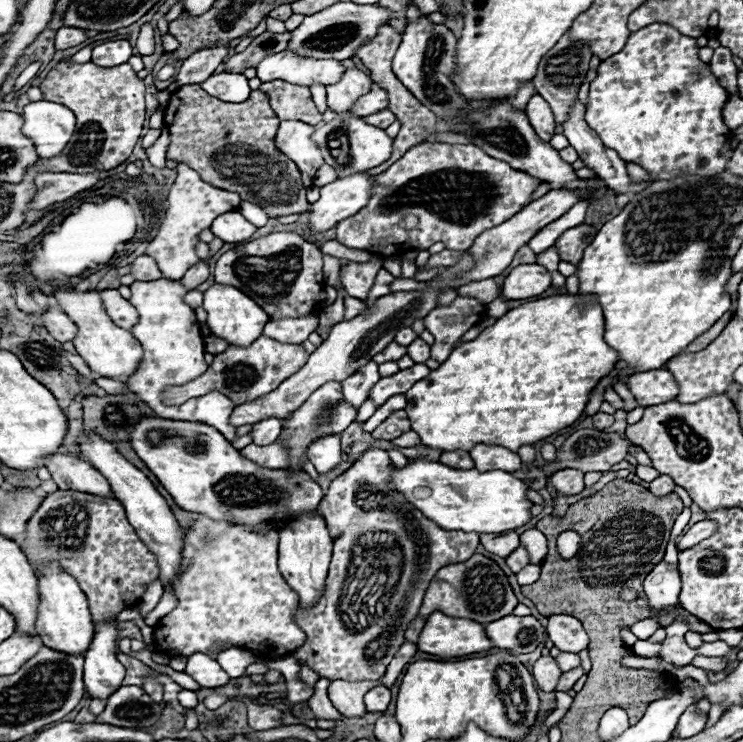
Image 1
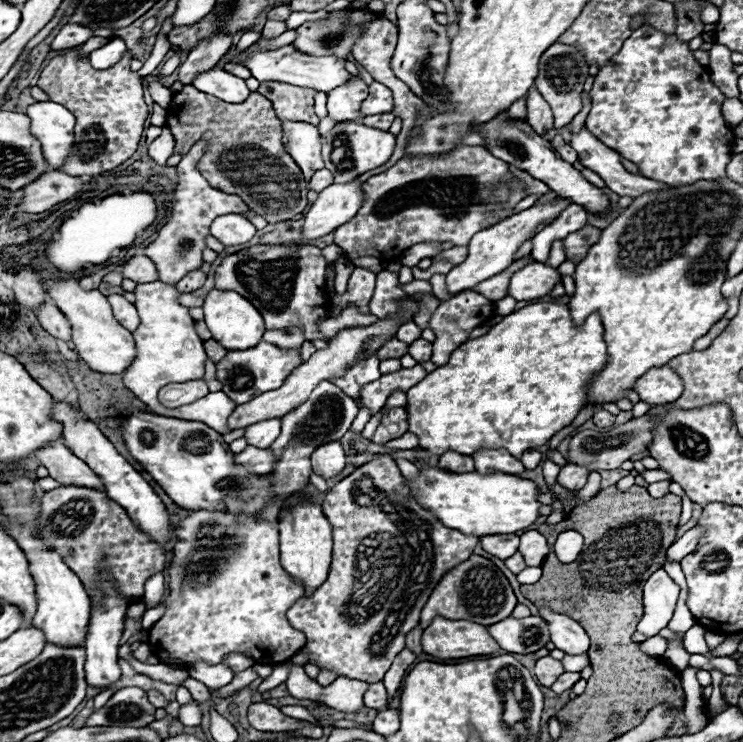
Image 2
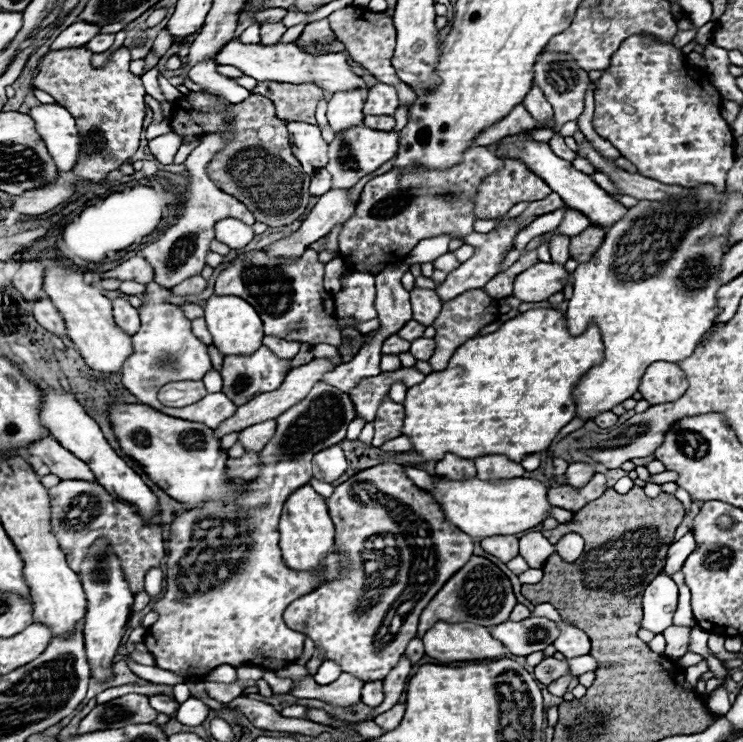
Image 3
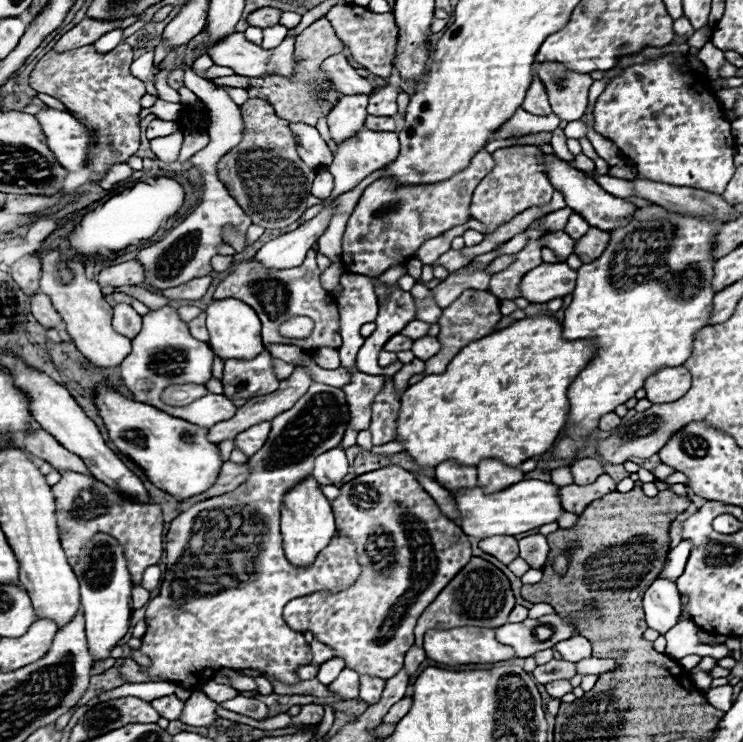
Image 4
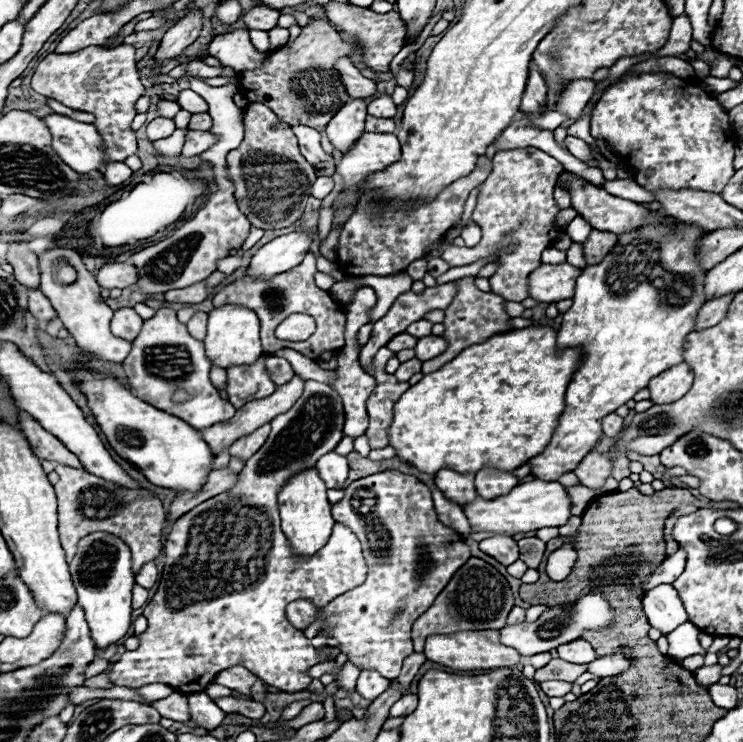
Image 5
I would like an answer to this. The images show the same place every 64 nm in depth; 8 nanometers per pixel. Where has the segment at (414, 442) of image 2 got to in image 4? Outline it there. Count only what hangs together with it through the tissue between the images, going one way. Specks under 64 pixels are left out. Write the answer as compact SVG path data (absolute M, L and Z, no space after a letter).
M392 440L388 444L372 448L374 454L396 454L396 452L402 452L402 450L404 450L404 442L400 442L400 440Z

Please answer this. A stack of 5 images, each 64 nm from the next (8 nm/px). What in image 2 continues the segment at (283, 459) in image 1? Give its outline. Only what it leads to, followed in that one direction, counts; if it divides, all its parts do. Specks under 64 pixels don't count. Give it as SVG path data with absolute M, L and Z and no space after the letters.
M246 446L240 454L236 454L236 460L240 464L246 464L246 468L250 468L252 472L258 472L258 474L266 474L266 472L274 470L274 462L278 462L274 458L274 452L270 452L270 448L260 450L256 446Z

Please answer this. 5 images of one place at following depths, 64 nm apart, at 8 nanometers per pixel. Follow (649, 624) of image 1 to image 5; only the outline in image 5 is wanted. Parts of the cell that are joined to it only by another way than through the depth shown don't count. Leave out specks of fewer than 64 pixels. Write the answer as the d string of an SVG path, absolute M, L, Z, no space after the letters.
M658 584L644 596L644 612L648 624L662 634L672 632L686 622L686 610L672 584Z

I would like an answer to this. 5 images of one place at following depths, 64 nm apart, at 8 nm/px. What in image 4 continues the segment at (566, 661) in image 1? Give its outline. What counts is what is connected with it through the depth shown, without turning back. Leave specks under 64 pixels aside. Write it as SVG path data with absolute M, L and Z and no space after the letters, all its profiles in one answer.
M594 656L576 662L578 674L596 674L598 676L598 672L610 672L610 668L616 668L612 660L598 660Z

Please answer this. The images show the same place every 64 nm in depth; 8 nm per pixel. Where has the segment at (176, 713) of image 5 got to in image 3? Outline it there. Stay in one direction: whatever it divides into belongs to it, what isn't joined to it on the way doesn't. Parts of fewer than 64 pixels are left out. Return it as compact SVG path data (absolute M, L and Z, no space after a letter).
M158 694L158 696L152 696L152 698L150 698L150 706L152 706L154 710L158 710L158 712L164 712L164 714L168 714L168 716L170 716L170 714L176 710L178 702L170 700L168 696L162 696L162 694Z

